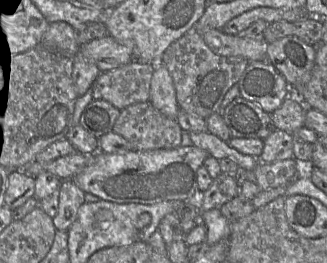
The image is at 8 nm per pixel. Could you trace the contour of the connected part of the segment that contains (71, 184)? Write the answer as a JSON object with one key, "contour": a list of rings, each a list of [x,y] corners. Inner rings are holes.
{"contour":[[[73,179],[63,180],[59,189],[58,213],[53,217],[57,230],[69,230],[78,216],[79,208],[86,202],[85,195]]]}

